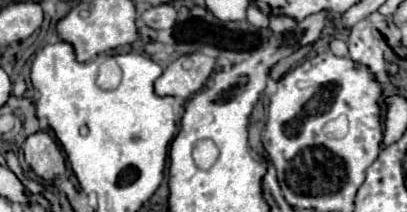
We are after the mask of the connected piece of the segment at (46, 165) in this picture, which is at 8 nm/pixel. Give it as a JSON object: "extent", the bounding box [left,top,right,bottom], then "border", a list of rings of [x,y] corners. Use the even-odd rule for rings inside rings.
{"extent":[22,132,66,180],"border":[[[36,132],[28,136],[28,140],[22,146],[28,166],[36,176],[42,180],[54,180],[58,176],[64,176],[66,162],[64,156],[54,142],[54,138],[46,132]]]}

